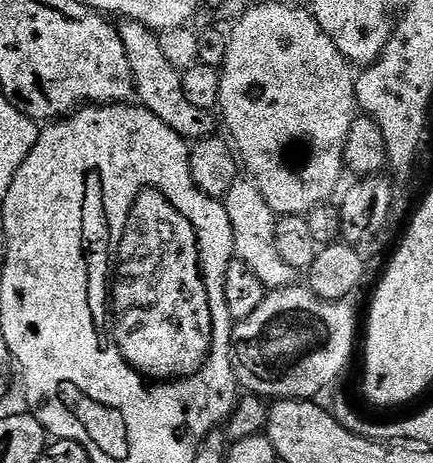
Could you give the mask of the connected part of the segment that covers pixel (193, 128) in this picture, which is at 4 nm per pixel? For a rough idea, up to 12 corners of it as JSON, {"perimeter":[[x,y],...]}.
{"perimeter":[[116,28],[140,106],[181,139],[212,136],[214,112],[183,97],[182,72],[158,32]]}

